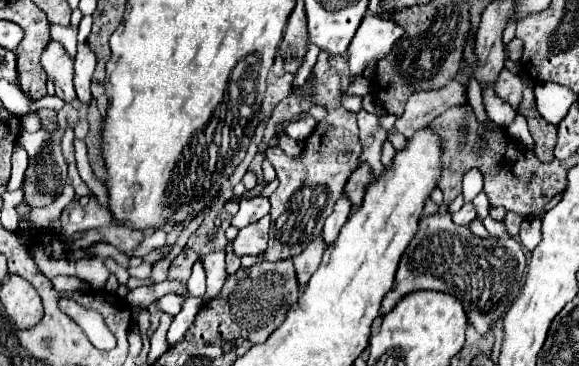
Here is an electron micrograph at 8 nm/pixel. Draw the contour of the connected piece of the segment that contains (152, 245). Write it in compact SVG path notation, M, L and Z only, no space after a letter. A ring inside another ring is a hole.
M163 229L156 232L144 231L144 240L138 246L132 250L132 252L127 252L125 255L129 258L134 256L143 258L147 253L153 251L154 249L160 248L165 245L167 233Z

